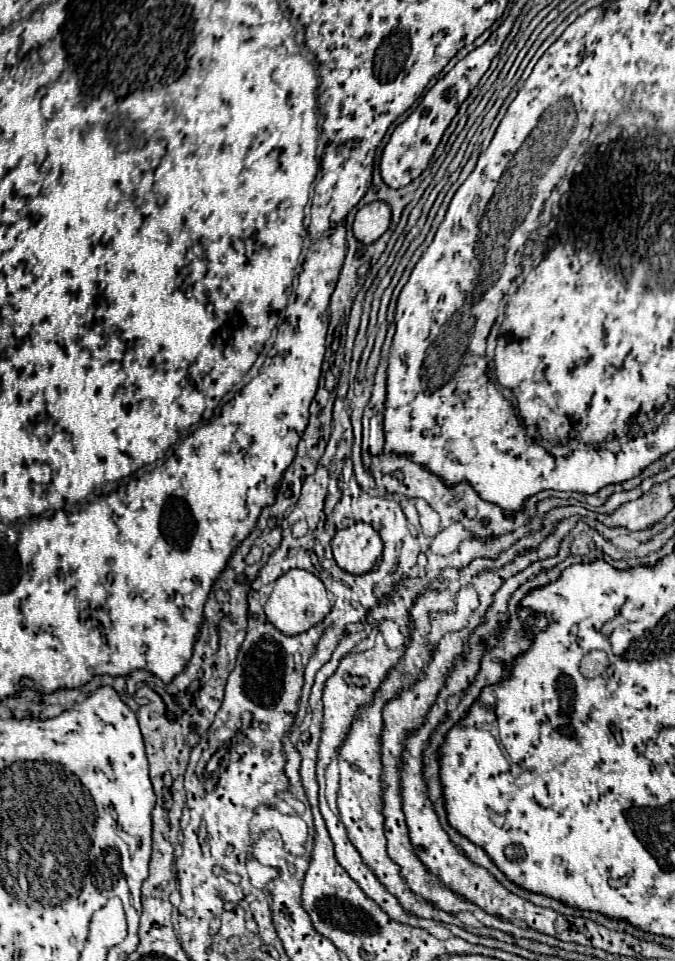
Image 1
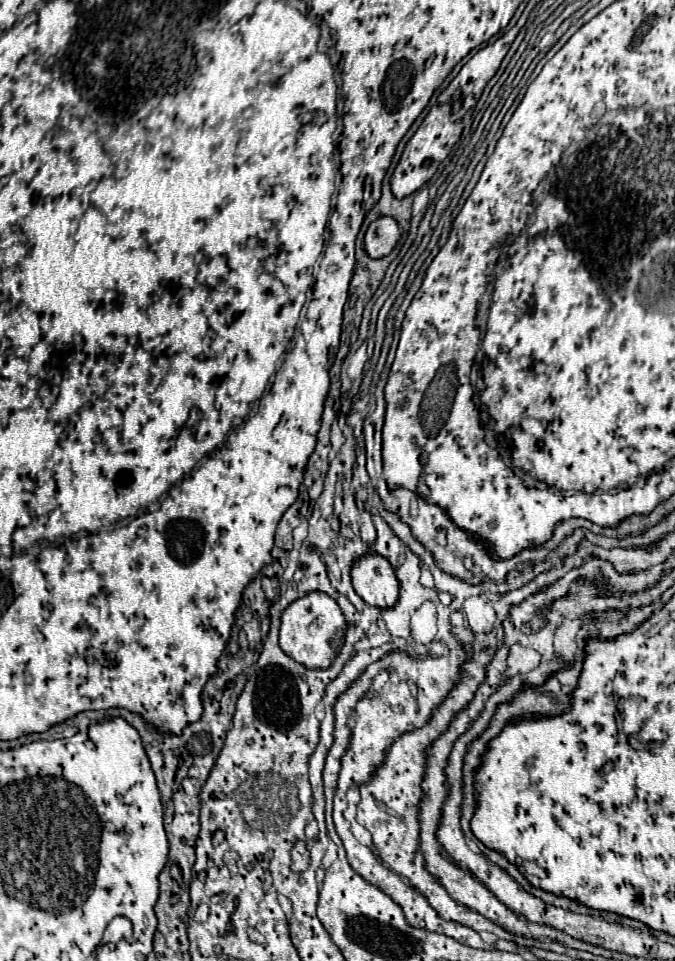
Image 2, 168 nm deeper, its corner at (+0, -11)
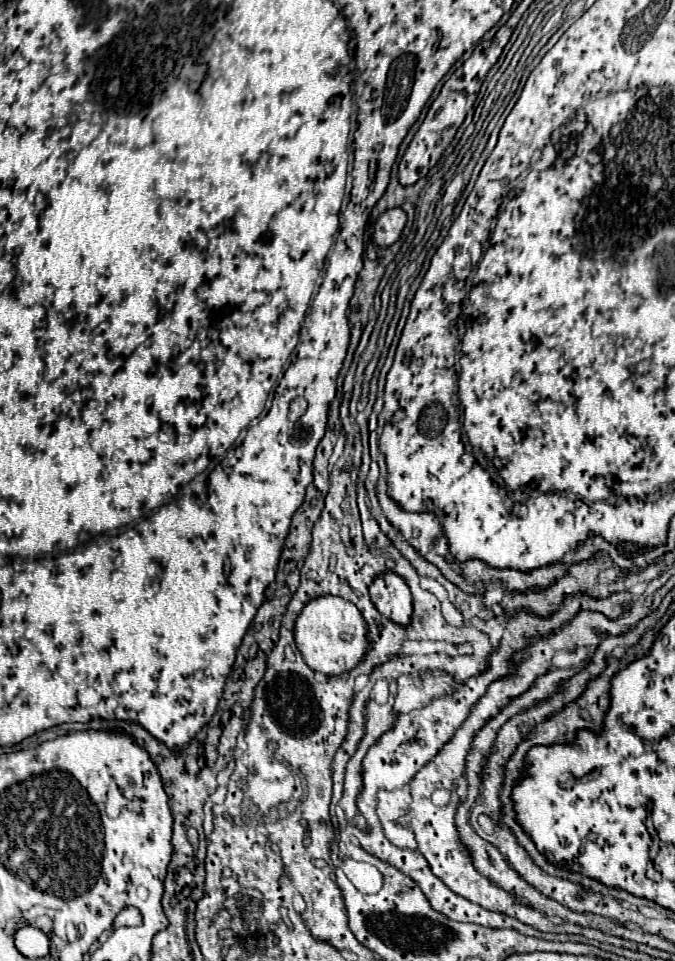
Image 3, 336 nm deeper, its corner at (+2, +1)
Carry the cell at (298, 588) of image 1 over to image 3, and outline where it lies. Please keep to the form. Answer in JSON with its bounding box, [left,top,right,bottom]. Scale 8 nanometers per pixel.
[294,594,368,676]

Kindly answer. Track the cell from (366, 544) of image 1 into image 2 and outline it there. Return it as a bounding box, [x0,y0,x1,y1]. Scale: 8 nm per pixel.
[352,552,400,610]

